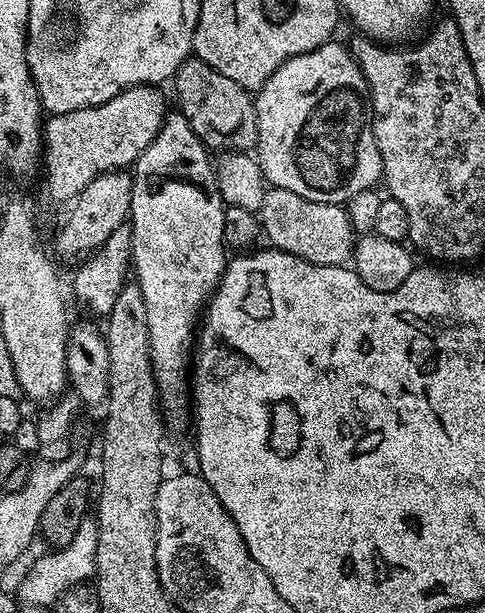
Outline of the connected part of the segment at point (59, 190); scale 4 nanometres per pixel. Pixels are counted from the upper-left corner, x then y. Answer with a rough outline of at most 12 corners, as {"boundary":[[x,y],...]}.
{"boundary":[[130,85],[43,125],[50,199],[128,170],[165,121],[156,85]]}

